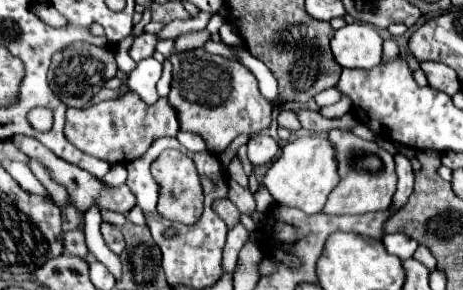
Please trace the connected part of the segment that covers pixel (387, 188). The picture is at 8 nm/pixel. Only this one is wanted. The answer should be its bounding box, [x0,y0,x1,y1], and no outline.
[324,129,396,215]

